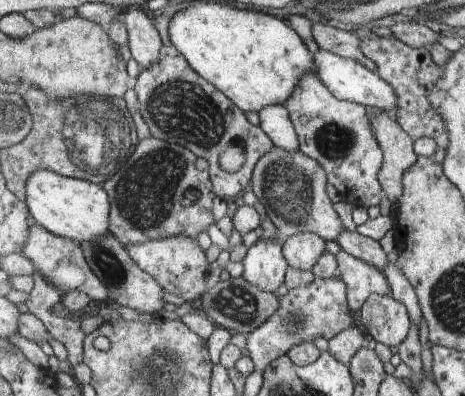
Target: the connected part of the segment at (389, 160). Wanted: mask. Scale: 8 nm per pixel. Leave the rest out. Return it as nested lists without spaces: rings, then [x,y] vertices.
[[[377,110],[370,118],[371,126],[383,149],[383,166],[379,180],[390,203],[397,202],[402,194],[402,178],[414,166],[418,156],[413,151],[414,139],[383,110]]]

